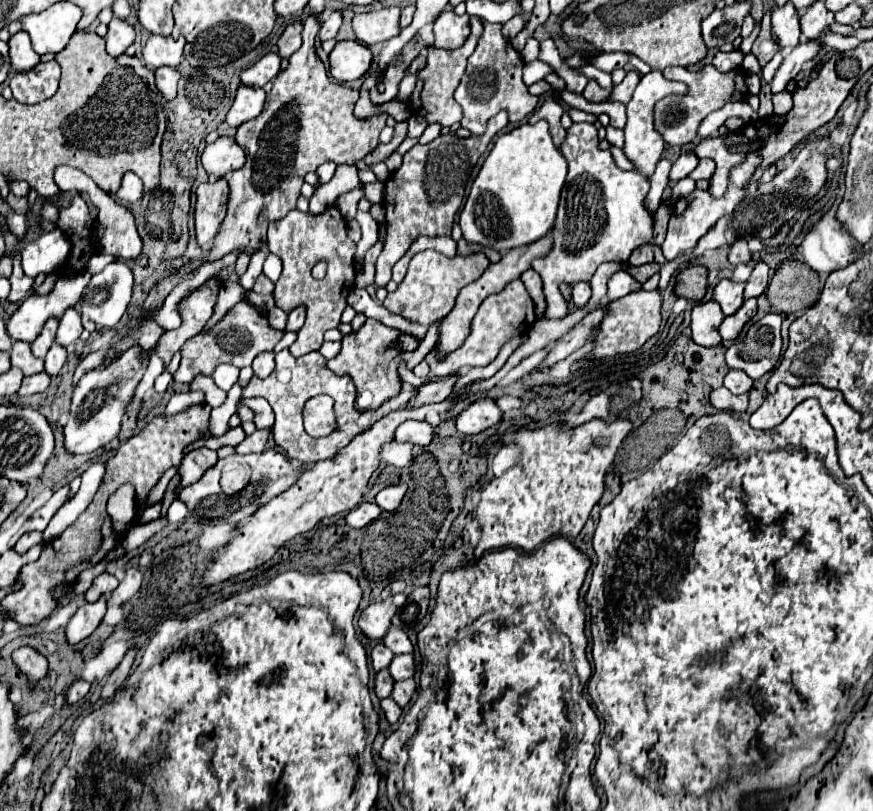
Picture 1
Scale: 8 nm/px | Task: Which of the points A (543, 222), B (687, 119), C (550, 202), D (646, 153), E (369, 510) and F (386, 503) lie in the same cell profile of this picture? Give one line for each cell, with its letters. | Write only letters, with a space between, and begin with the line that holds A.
A C
B
D
E
F

